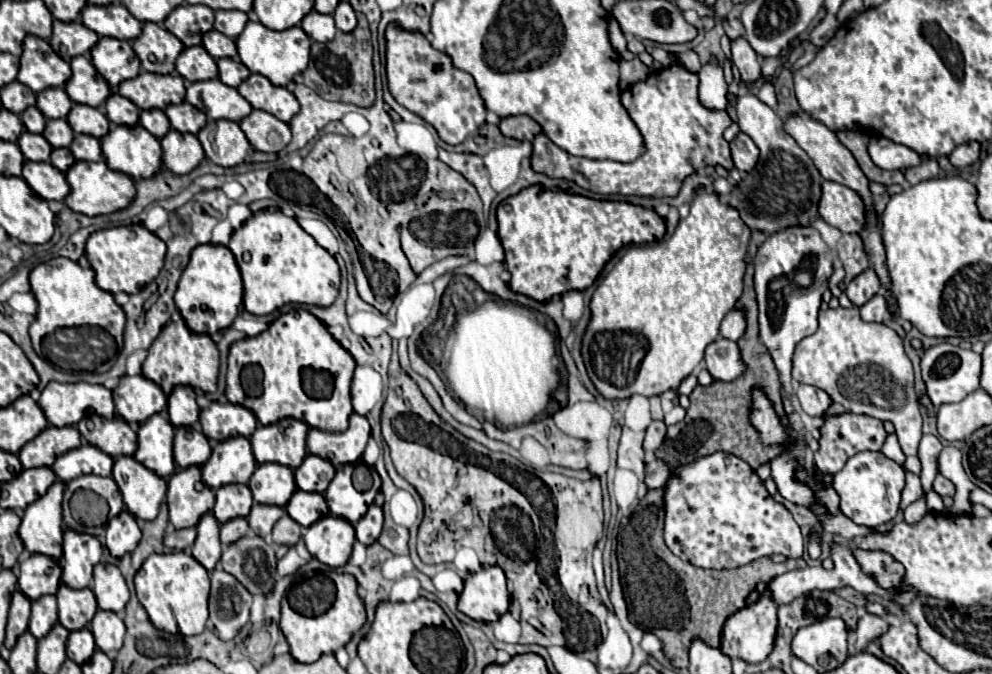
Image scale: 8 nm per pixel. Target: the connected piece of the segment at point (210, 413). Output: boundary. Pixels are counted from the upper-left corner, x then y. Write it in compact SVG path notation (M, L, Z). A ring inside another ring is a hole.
M211 403L209 409L203 409L199 415L203 435L213 441L227 441L233 437L251 437L257 429L257 417L241 407L231 403Z

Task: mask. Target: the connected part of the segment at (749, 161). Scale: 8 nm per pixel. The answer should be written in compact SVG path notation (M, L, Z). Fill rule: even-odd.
M737 133L735 139L731 141L731 157L733 157L733 163L739 171L753 171L757 161L759 161L759 149L757 145L751 141L749 135L745 133Z

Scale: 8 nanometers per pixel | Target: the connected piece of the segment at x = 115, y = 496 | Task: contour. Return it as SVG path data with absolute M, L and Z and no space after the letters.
M81 475L81 477L77 477L77 479L73 479L73 481L69 481L69 483L65 485L65 495L63 495L63 499L69 501L71 495L73 495L77 489L91 489L91 491L95 491L97 495L101 495L101 497L109 503L113 517L123 511L121 493L119 493L119 489L117 489L117 485L115 485L115 481L113 481L111 477Z

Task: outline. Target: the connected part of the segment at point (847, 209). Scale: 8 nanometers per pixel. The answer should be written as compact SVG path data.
M823 181L821 185L819 215L841 233L861 233L865 225L865 207L861 205L861 197L857 197L853 189L835 181Z

